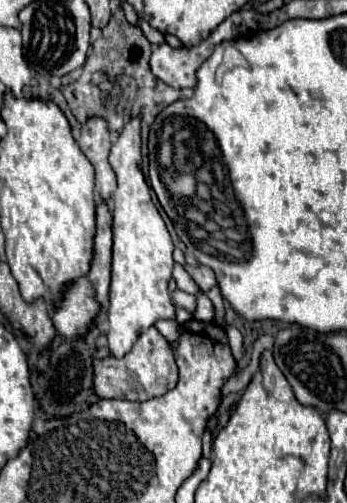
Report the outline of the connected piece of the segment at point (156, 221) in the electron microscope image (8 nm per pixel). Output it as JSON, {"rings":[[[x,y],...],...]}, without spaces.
{"rings":[[[136,115],[132,121],[124,125],[124,129],[118,135],[118,141],[110,149],[110,165],[118,177],[118,187],[112,195],[114,201],[114,259],[112,259],[112,285],[110,285],[110,307],[108,307],[108,347],[114,353],[114,357],[122,357],[128,353],[134,345],[134,341],[140,337],[140,331],[152,327],[158,319],[174,319],[174,305],[170,301],[168,293],[168,281],[172,277],[174,261],[172,261],[172,237],[164,225],[164,219],[160,217],[156,205],[150,197],[150,187],[144,181],[142,173],[142,139],[140,139],[140,115]]]}

